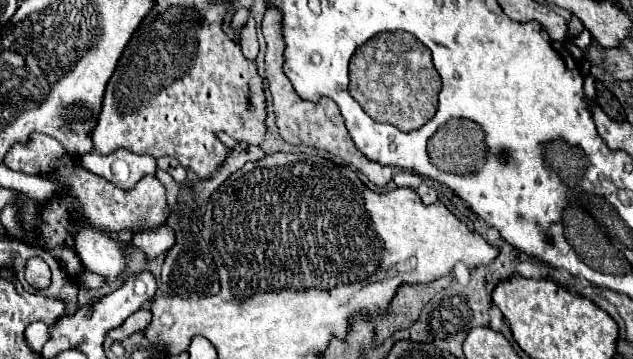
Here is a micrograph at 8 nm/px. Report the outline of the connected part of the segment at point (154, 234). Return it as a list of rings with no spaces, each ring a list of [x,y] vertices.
[[[161,226],[154,231],[134,233],[132,237],[132,245],[140,249],[146,255],[146,259],[158,259],[166,249],[172,247],[172,243],[174,243],[174,233],[166,226]]]

